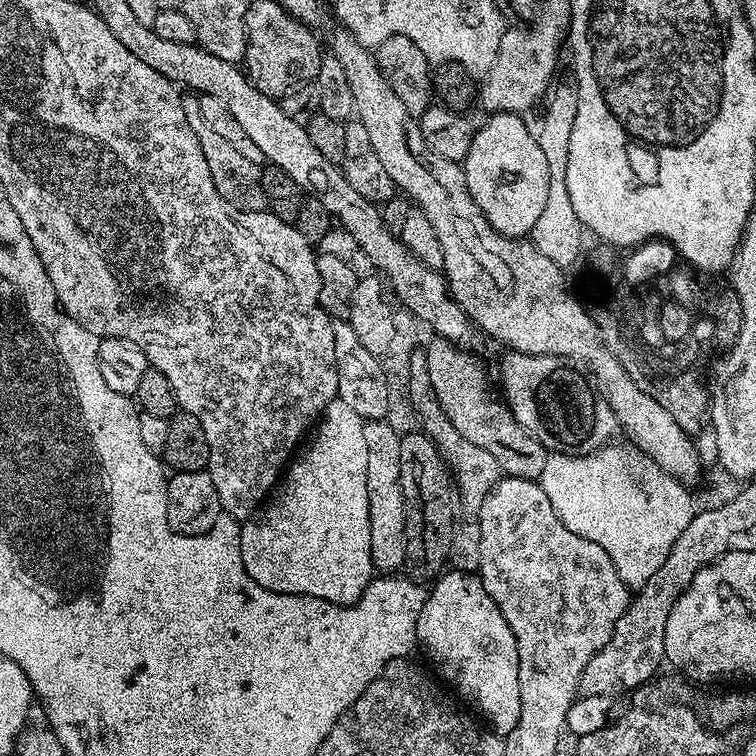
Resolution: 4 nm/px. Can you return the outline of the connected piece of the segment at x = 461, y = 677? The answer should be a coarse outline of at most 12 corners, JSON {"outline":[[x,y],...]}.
{"outline":[[448,570],[419,647],[487,721],[518,726],[518,642],[479,575]]}

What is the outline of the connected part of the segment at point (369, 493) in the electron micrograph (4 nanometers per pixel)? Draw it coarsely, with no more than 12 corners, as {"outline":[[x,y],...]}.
{"outline":[[366,430],[372,567],[404,568],[401,433]]}

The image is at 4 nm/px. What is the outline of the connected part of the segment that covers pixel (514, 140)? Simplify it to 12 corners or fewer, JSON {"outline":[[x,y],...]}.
{"outline":[[523,115],[473,131],[466,186],[494,230],[524,238],[550,190]]}

